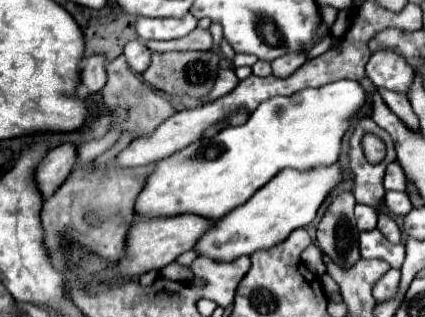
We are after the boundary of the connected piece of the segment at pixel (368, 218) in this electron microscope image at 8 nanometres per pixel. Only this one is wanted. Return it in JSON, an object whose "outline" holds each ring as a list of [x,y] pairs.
{"outline":[[[356,204],[356,226],[358,226],[358,230],[374,230],[376,212],[366,204]]]}

